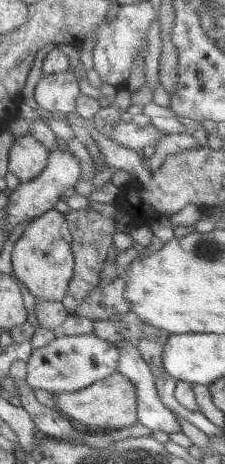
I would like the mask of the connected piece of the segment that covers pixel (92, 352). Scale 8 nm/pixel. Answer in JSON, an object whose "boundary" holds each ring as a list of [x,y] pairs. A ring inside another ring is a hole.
{"boundary":[[[59,334],[50,344],[33,350],[30,360],[26,363],[25,381],[32,389],[39,388],[50,393],[78,392],[116,372],[118,365],[119,350],[96,335]]]}

